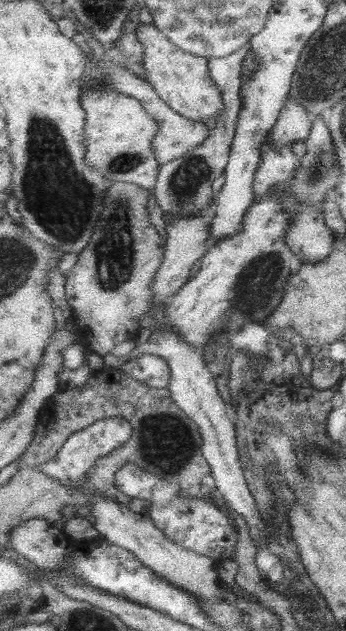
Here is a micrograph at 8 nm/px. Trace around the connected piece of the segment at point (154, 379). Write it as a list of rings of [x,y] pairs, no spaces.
[[[143,353],[119,366],[127,376],[145,382],[155,389],[166,389],[172,383],[169,363],[159,355]]]

